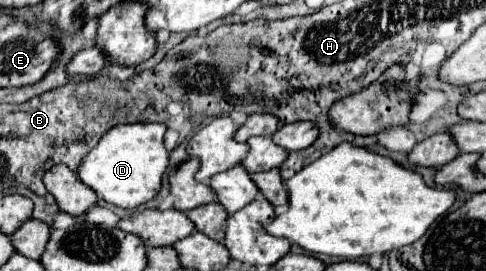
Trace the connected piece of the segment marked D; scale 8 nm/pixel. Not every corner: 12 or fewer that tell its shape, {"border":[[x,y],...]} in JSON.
{"border":[[118,124],[78,178],[136,208],[162,186],[164,124]]}

